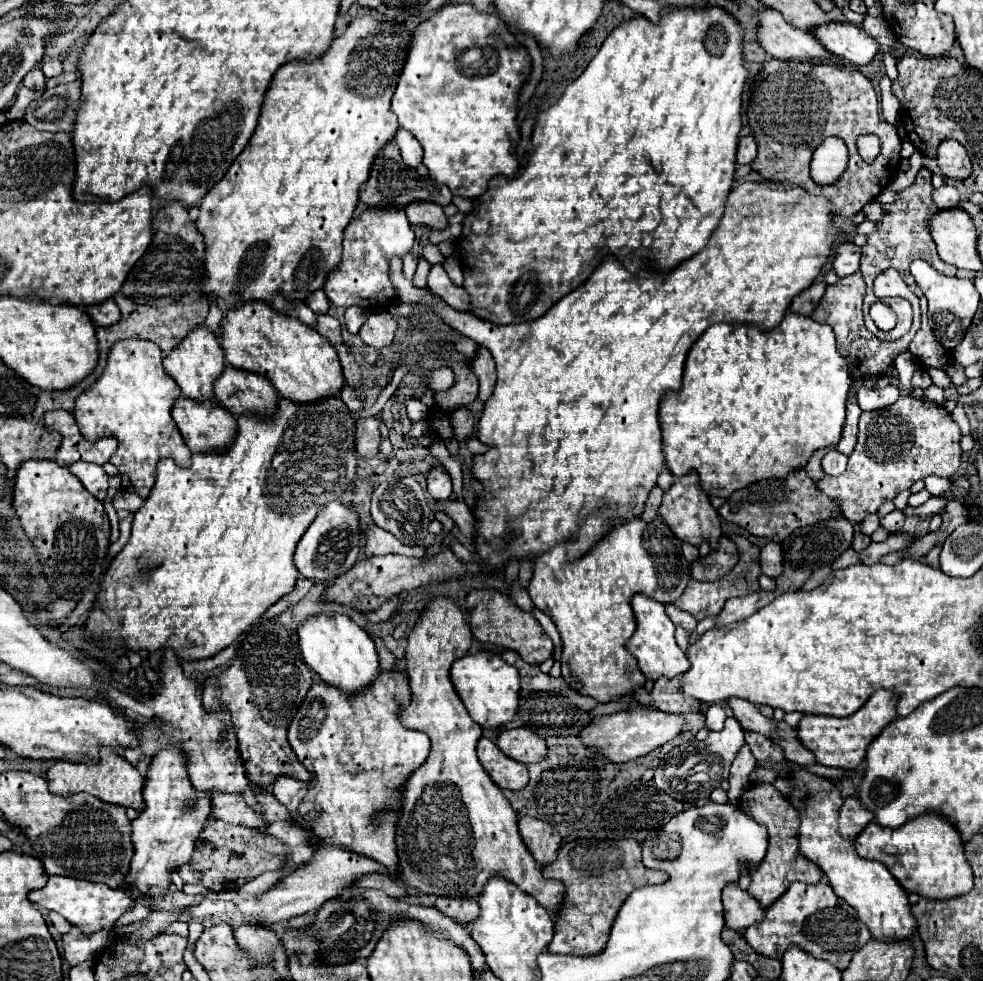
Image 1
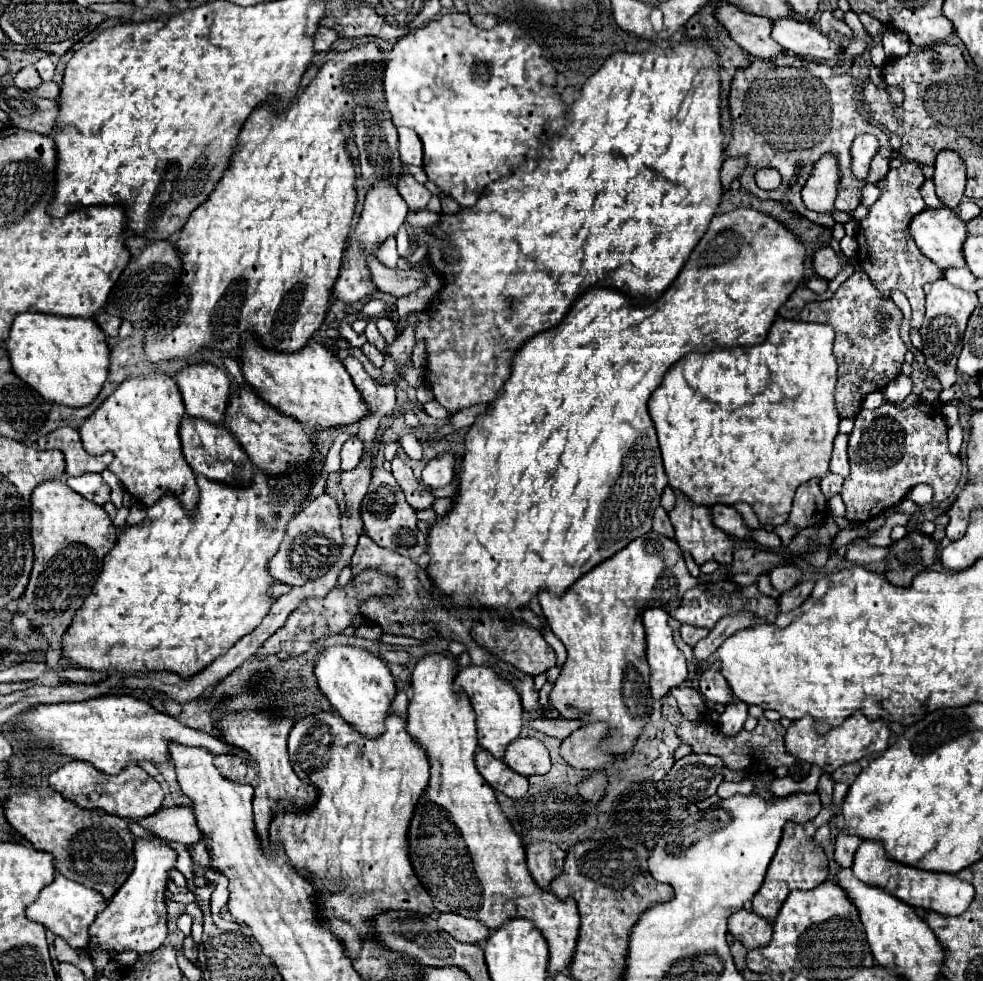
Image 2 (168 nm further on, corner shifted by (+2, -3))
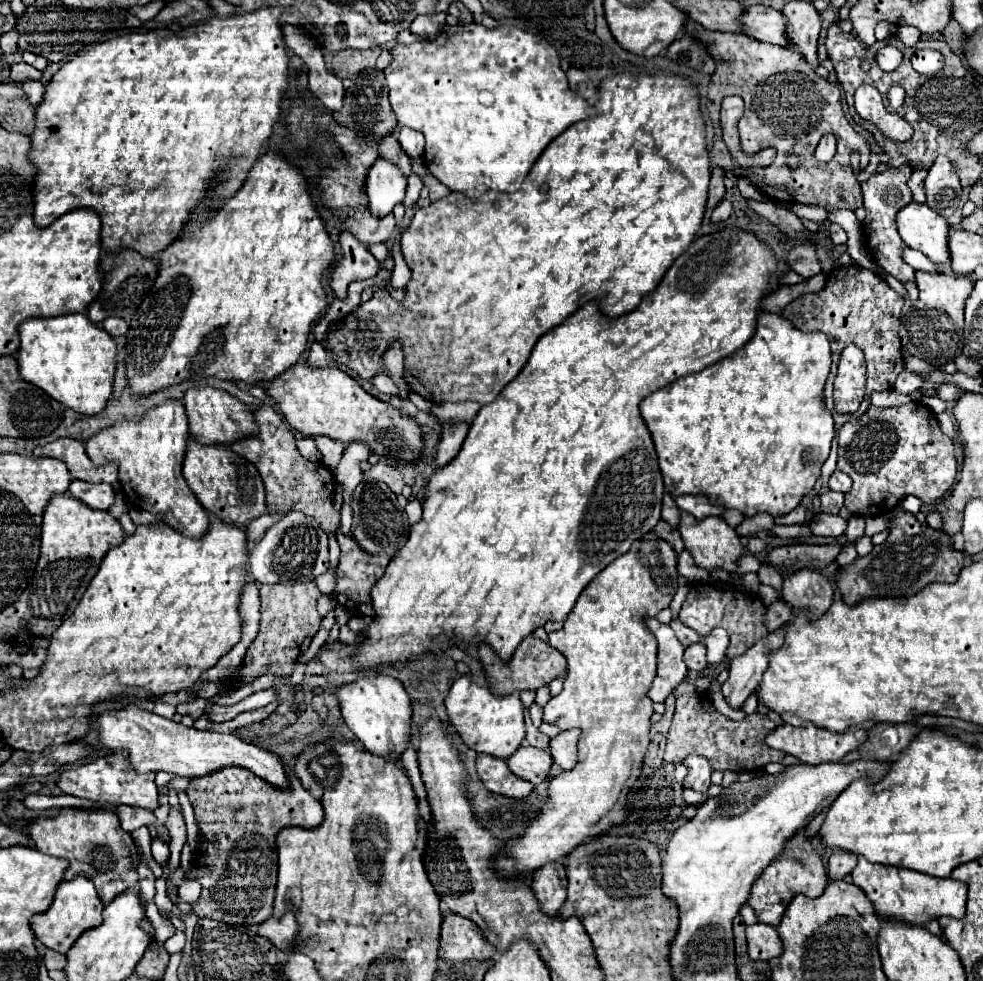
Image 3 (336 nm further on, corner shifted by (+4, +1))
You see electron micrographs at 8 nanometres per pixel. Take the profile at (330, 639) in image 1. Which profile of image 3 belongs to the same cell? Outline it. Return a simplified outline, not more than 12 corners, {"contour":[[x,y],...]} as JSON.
{"contour":[[392,676],[338,688],[346,726],[384,758],[408,748],[412,704]]}

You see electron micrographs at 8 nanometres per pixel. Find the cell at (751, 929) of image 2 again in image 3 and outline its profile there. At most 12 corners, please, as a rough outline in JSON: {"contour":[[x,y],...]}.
{"contour":[[768,924],[746,928],[752,960],[784,952],[778,930]]}

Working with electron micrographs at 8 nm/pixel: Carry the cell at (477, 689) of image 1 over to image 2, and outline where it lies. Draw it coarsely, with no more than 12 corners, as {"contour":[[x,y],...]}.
{"contour":[[488,666],[454,684],[476,714],[478,744],[502,758],[520,736],[522,700]]}

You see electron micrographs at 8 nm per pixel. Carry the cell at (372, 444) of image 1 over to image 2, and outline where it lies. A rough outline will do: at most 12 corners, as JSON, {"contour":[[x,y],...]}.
{"contour":[[350,438],[342,446],[340,470],[352,470],[360,462],[362,442]]}

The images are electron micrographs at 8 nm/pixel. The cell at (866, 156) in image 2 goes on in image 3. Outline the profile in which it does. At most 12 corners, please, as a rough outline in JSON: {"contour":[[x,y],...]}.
{"contour":[[888,168],[862,184],[872,258],[914,282],[902,260],[896,212],[912,202],[912,168]]}

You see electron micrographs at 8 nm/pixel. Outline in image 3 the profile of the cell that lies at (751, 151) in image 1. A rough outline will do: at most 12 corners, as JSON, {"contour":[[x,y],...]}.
{"contour":[[712,170],[708,208],[714,208],[726,188],[724,172]]}

